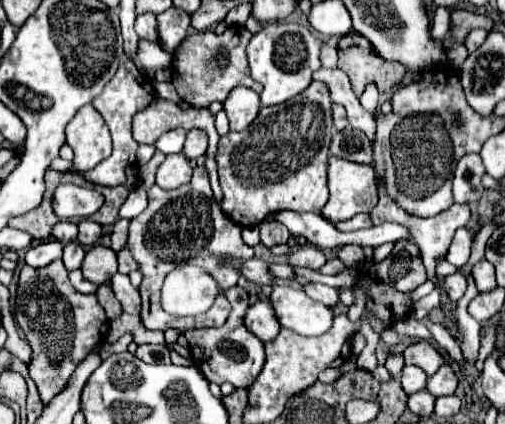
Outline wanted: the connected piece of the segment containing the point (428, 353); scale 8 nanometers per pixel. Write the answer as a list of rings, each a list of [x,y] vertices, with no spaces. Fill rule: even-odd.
[[[427,340],[409,344],[403,352],[403,358],[405,358],[405,364],[415,364],[415,366],[423,368],[427,372],[427,376],[433,376],[435,370],[439,370],[439,366],[445,362],[443,356],[439,354],[439,350]]]

